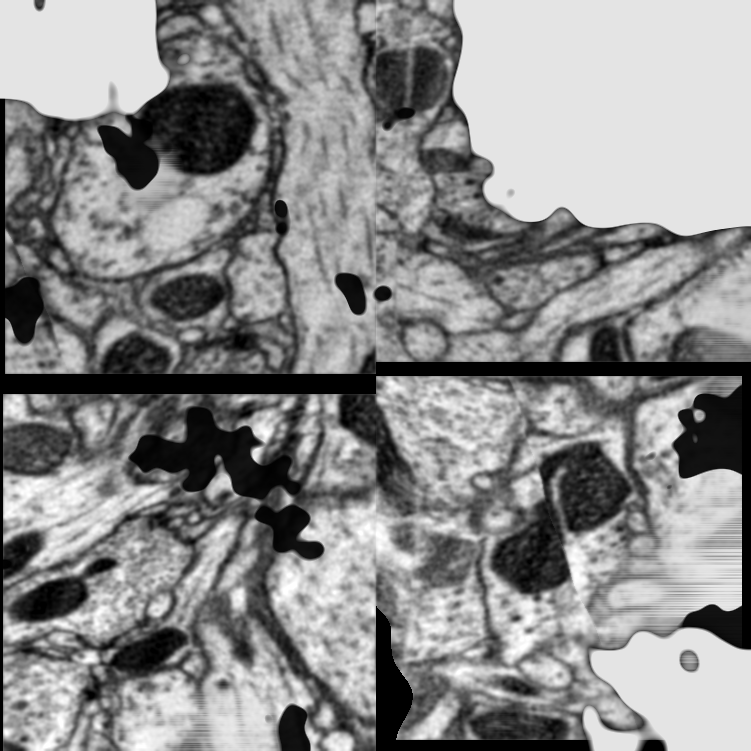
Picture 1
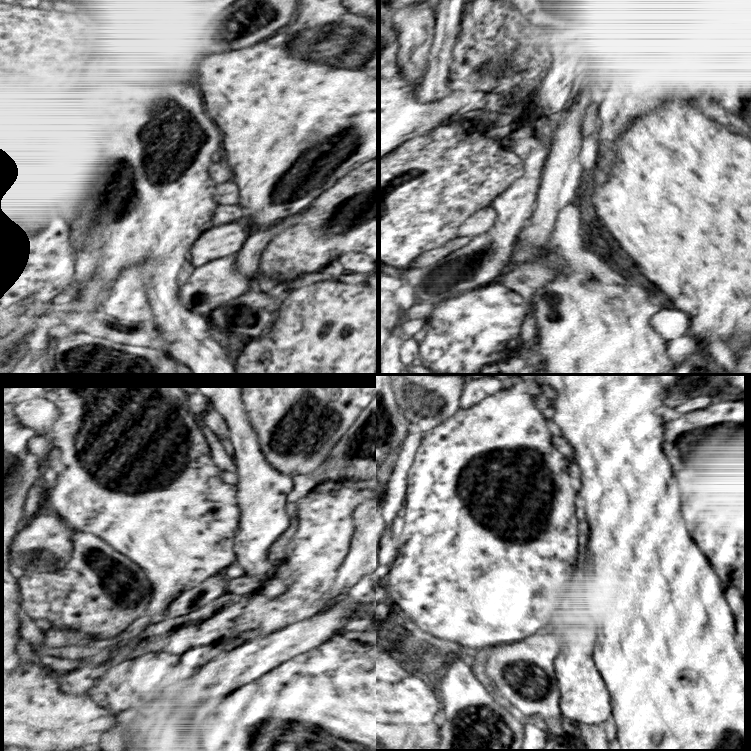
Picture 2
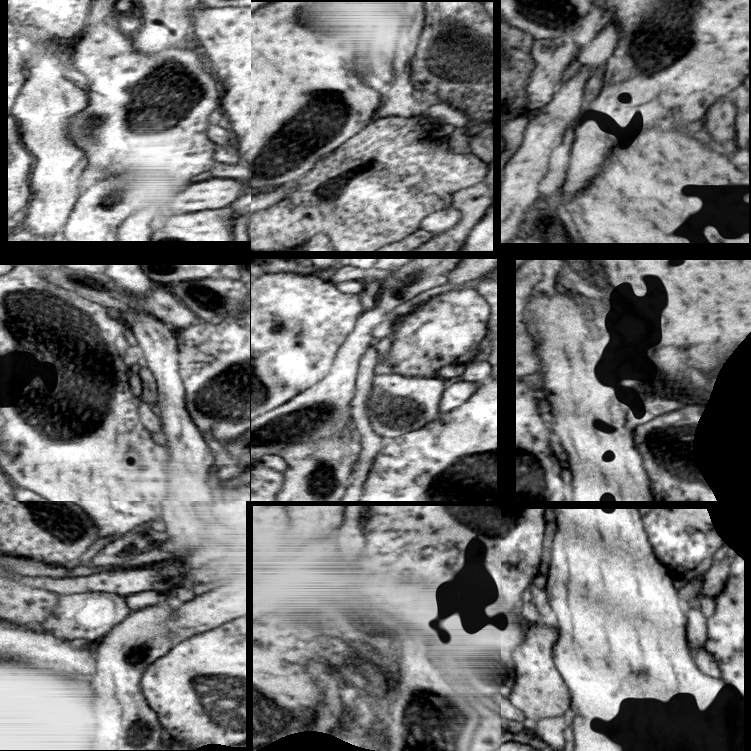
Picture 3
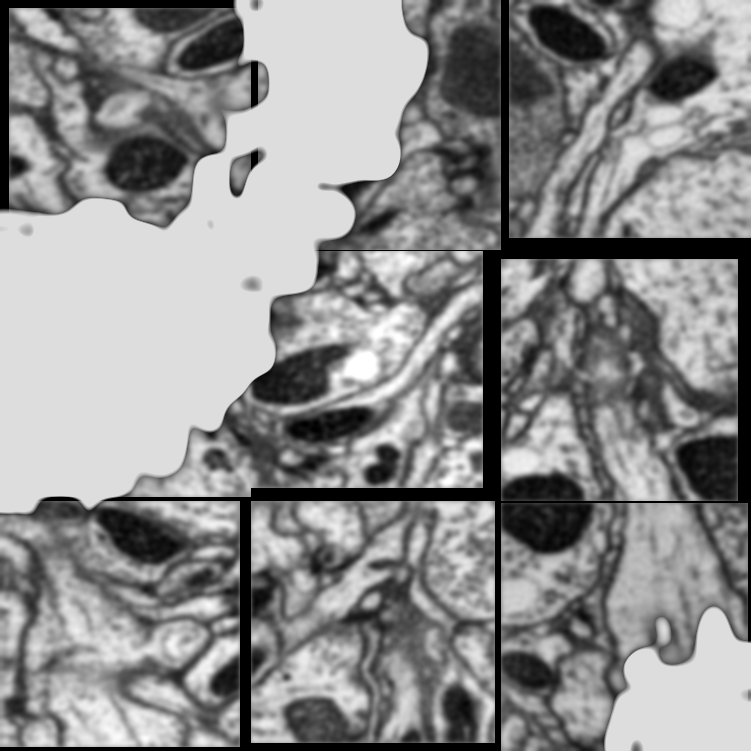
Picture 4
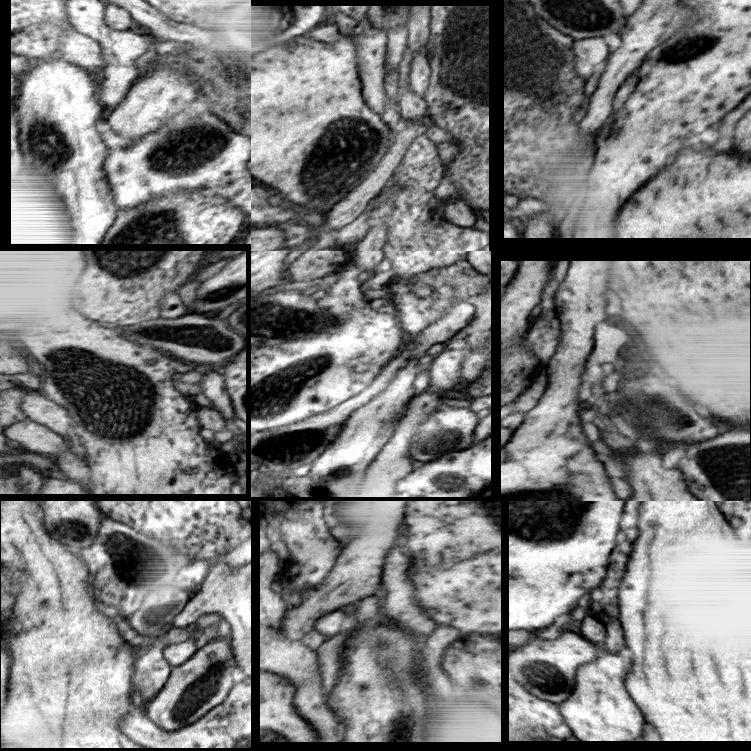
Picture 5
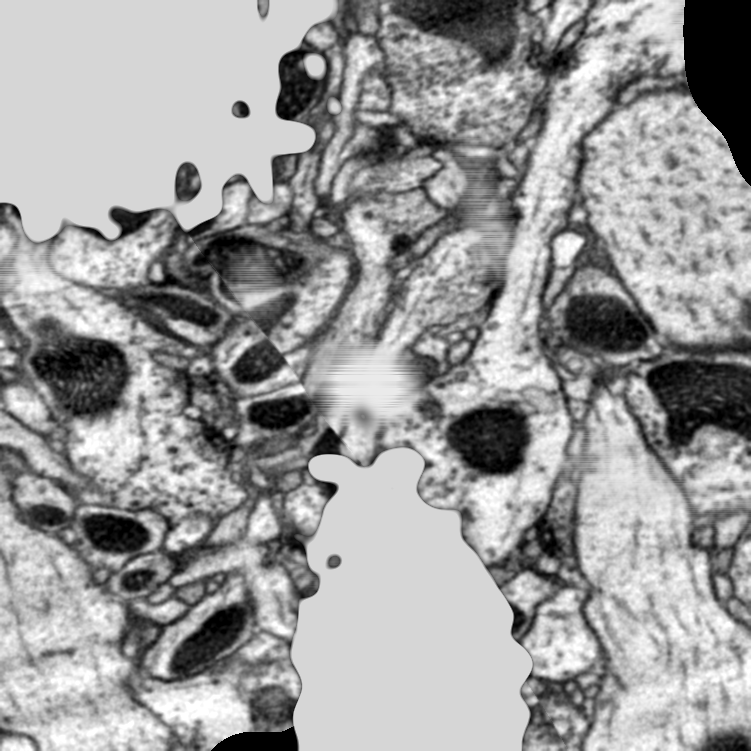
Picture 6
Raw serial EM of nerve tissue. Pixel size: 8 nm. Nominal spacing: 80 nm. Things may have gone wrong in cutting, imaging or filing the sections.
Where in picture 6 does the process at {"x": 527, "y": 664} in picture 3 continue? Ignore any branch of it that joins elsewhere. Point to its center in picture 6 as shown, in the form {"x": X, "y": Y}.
{"x": 561, "y": 645}

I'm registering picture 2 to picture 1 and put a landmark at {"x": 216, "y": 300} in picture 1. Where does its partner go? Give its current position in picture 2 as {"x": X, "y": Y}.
{"x": 546, "y": 690}

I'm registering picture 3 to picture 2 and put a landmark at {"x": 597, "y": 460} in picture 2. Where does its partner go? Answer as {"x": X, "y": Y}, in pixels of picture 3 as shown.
{"x": 581, "y": 459}

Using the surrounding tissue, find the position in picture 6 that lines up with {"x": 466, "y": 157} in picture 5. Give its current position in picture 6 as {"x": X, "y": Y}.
{"x": 420, "y": 82}

